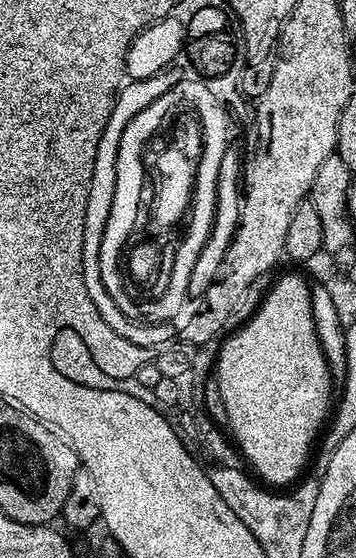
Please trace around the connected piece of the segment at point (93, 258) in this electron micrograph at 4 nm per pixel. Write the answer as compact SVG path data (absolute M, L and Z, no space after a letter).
M166 69L145 79L128 81L124 83L117 93L115 108L112 109L111 117L103 130L102 139L99 140L98 151L95 154L95 167L91 176L90 191L87 194L86 219L83 224L83 282L86 285L87 293L94 301L103 321L110 325L119 336L122 336L129 343L139 344L140 347L159 348L168 345L172 337L175 338L177 328L174 323L138 323L108 295L103 286L102 272L99 269L99 252L102 248L103 234L106 232L107 220L110 219L111 205L115 196L115 181L118 171L118 150L119 141L123 136L123 129L130 123L134 116L138 115L143 108L157 100L174 86L177 75L174 69Z

